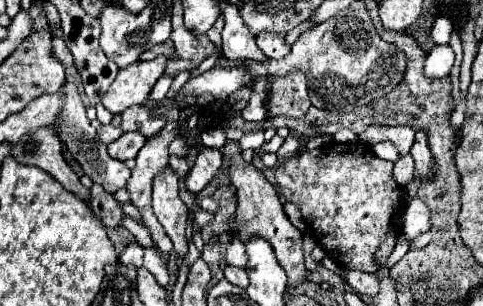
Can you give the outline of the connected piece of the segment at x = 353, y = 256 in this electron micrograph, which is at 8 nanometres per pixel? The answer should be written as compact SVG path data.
M363 141L325 143L281 163L275 177L283 197L301 207L313 239L339 267L375 273L375 253L383 237L397 227L407 193L393 177L393 163L379 159L369 147Z

